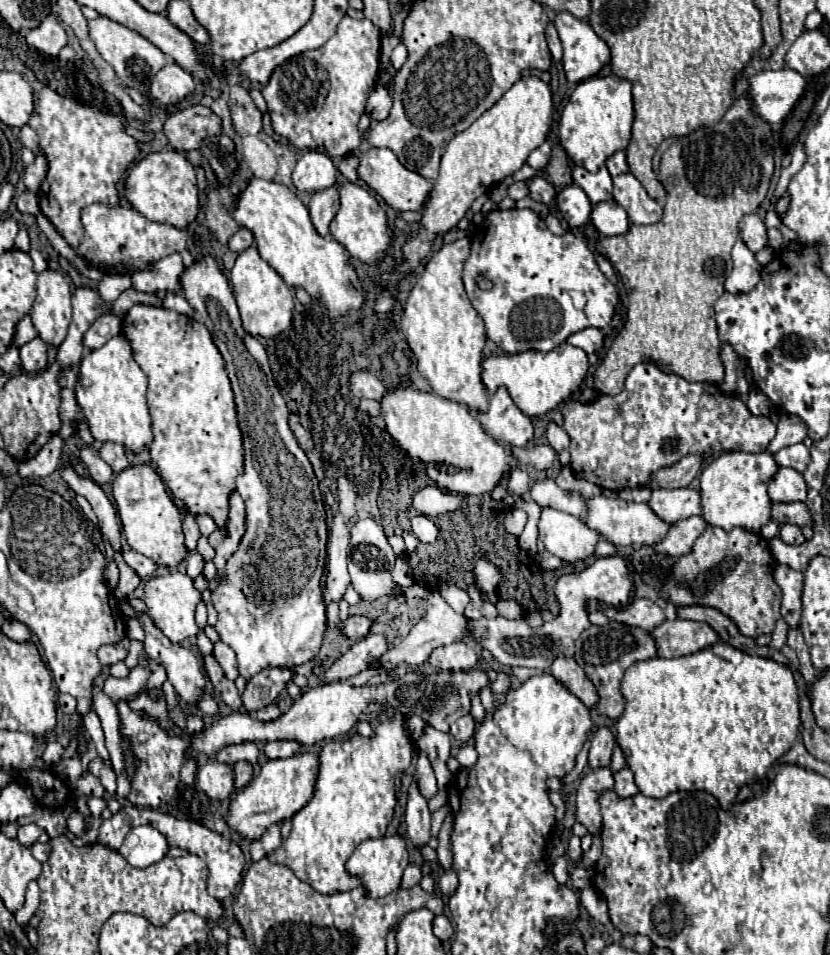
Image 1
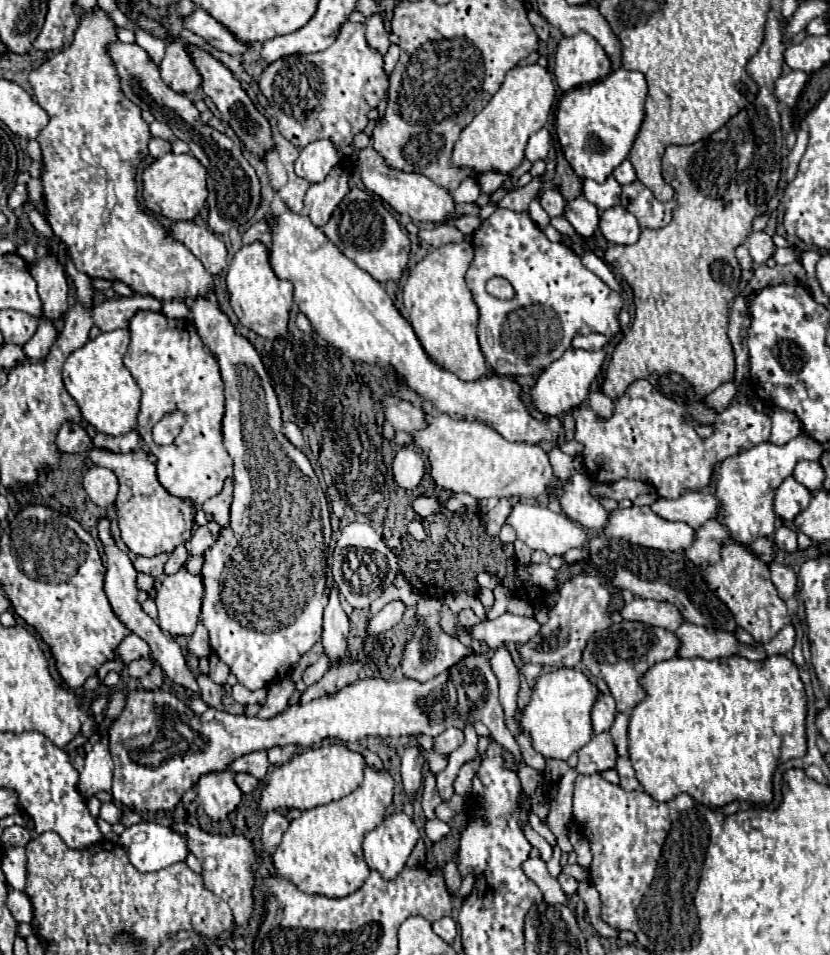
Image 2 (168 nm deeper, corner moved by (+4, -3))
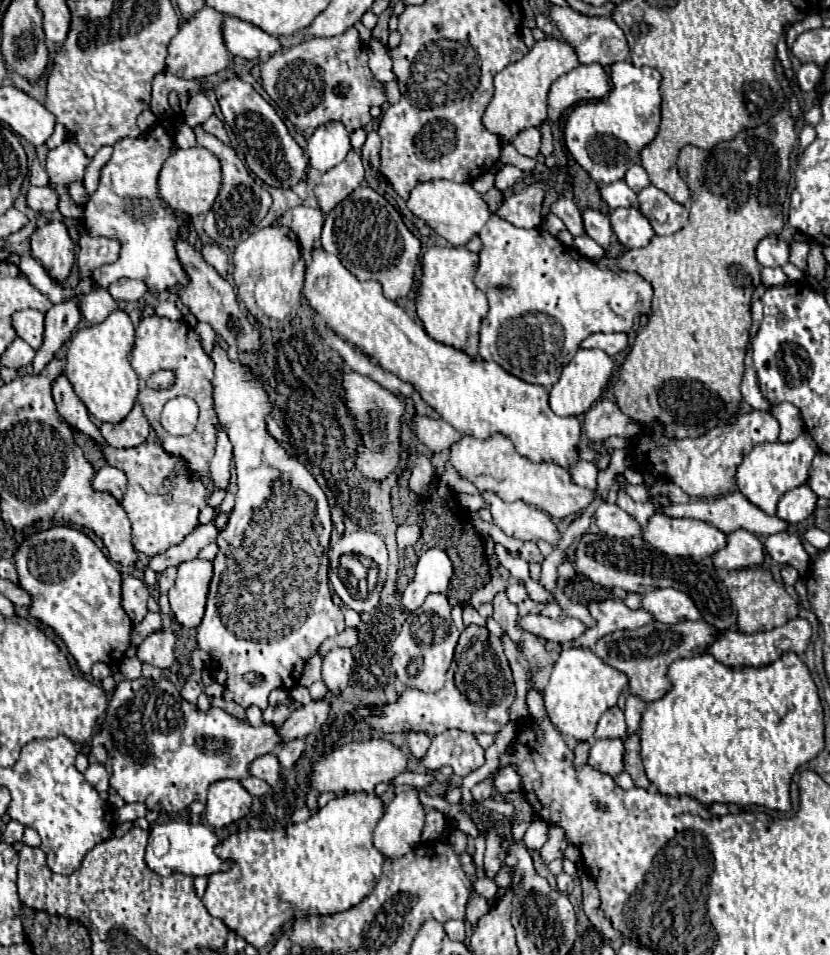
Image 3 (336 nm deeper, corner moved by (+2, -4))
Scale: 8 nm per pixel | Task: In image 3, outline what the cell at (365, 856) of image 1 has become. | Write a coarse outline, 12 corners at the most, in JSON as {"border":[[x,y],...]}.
{"border":[[396,794],[374,830],[374,846],[398,860],[420,844],[424,808]]}

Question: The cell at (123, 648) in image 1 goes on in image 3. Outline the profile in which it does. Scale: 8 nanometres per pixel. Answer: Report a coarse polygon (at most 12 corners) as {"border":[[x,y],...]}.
{"border":[[172,630],[150,634],[136,650],[140,662],[170,668],[176,660]]}

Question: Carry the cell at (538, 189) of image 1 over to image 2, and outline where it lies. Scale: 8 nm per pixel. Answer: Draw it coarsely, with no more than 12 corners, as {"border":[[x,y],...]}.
{"border":[[544,191],[540,205],[550,217],[564,215],[566,199],[558,191]]}

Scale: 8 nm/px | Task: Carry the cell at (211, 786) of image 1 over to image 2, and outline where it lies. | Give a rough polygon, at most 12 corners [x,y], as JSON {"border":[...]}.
{"border":[[232,771],[198,781],[198,801],[212,821],[228,817],[242,791]]}

